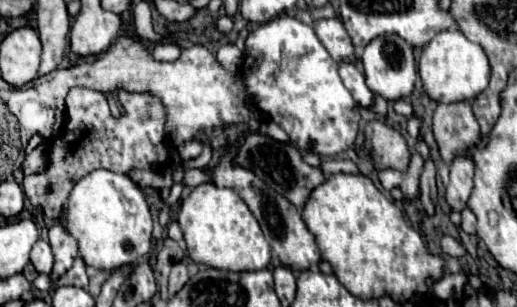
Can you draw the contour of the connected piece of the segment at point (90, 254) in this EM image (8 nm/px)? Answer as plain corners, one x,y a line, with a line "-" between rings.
94,170
72,188
64,212
64,226
78,240
86,266
100,270
134,264
152,248
152,214
140,186
128,176
110,170

